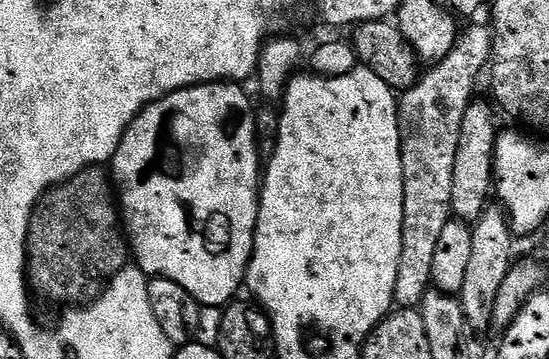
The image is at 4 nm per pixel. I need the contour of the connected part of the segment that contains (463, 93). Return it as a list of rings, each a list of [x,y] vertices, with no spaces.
[[[486,23],[475,24],[458,33],[451,53],[422,73],[412,88],[398,97],[399,141],[403,167],[403,233],[401,234],[401,262],[397,266],[395,304],[399,308],[418,309],[425,294],[432,287],[433,253],[441,230],[452,219],[451,194],[453,190],[453,158],[457,156],[457,142],[461,138],[461,122],[475,92],[479,71],[488,67],[491,58],[491,29]]]

